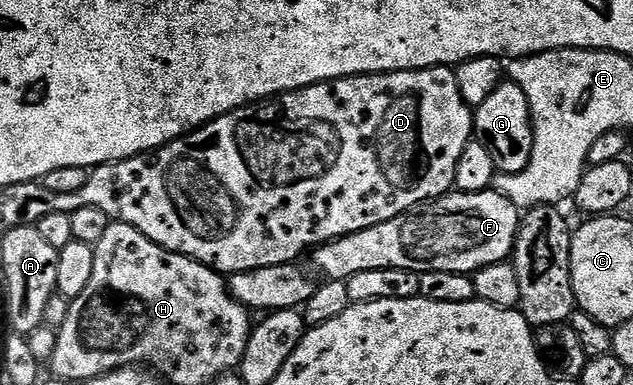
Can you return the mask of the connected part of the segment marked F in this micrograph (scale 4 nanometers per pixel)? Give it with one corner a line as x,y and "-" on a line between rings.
492,190
483,192
450,191
438,200
418,206
401,216
391,218
379,226
359,230
350,236
323,244
312,253
313,264
322,272
325,280
350,280
363,270
383,270
384,268
402,268
408,272
464,272
472,274
483,266
506,263
512,257
513,247
517,241
517,230
521,227
522,213
503,194

